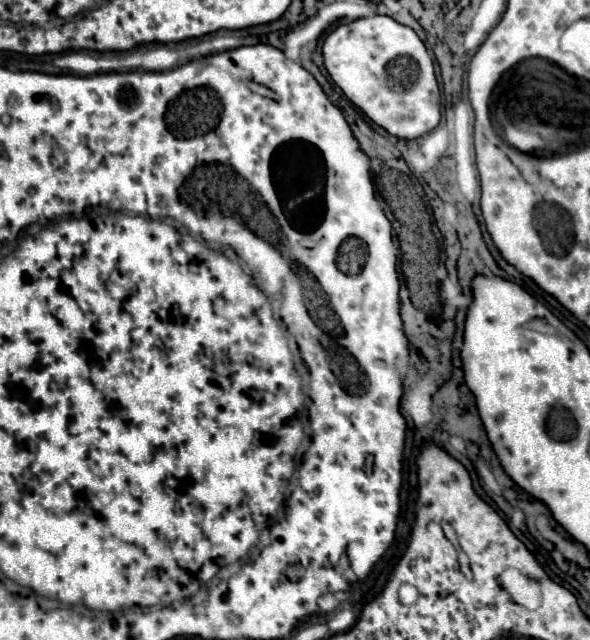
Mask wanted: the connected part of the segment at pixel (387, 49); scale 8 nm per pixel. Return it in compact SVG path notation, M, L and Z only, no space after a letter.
M371 16L359 18L349 24L341 24L327 36L323 44L323 64L333 82L343 90L343 94L389 134L403 140L415 140L431 132L439 124L441 96L433 70L433 60L427 54L427 48L421 42L421 38L411 28L395 22L393 18Z

